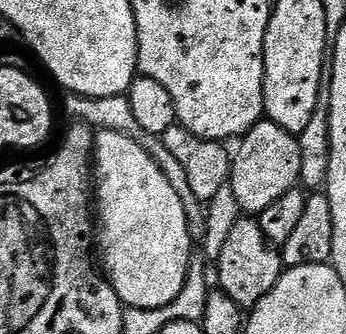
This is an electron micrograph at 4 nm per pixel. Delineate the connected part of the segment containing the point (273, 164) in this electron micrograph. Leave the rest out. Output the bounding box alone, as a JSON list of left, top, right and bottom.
[230,119,302,215]

